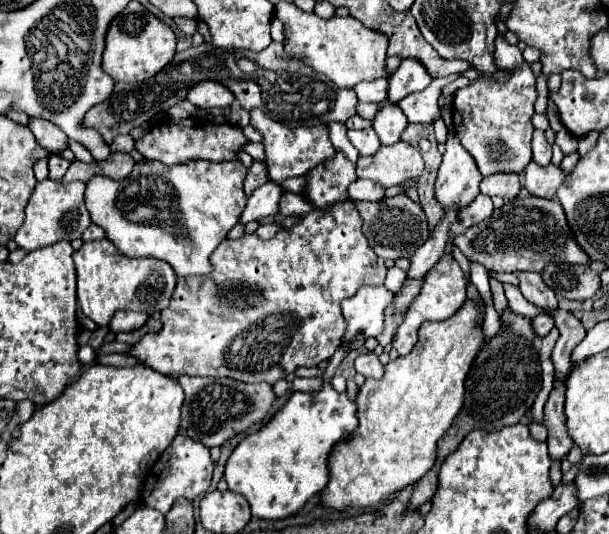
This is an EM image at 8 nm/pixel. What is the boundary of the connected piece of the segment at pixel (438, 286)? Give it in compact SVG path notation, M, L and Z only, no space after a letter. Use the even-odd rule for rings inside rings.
M444 257L442 261L438 261L438 265L434 265L434 269L430 269L430 277L426 277L420 295L414 299L414 303L410 305L404 323L398 327L398 333L394 337L392 347L400 353L400 355L408 355L414 345L416 345L416 333L418 327L422 325L422 321L444 321L448 317L452 317L462 303L466 301L466 279L462 269L458 267L458 263L450 257Z

